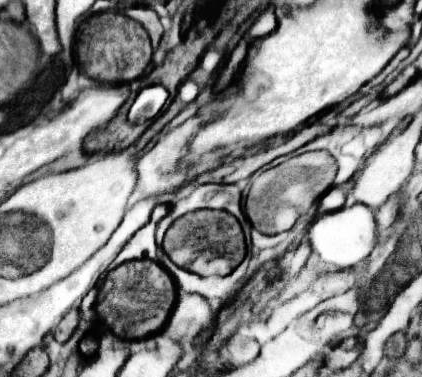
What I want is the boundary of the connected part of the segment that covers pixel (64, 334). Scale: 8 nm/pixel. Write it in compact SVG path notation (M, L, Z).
M72 310L72 312L68 312L64 318L62 318L62 322L58 324L58 328L56 328L56 340L62 344L62 342L66 342L70 336L72 336L72 332L76 330L76 324L78 324L78 320L80 320L80 316L78 316L78 310Z

